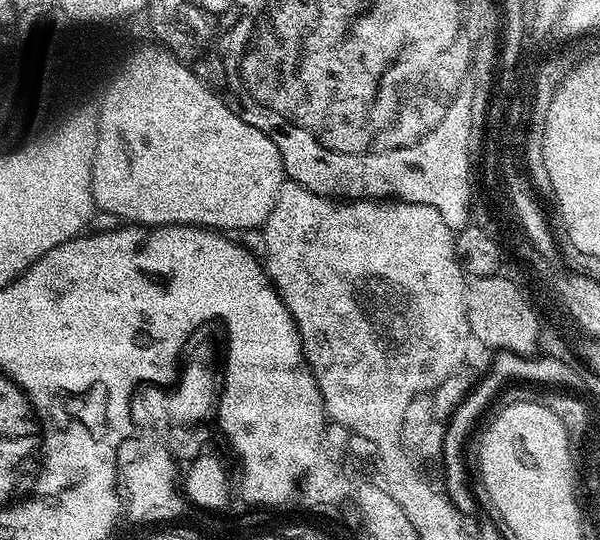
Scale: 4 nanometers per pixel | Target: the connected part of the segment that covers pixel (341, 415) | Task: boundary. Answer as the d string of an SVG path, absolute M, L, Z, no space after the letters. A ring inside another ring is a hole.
M283 182L280 186L280 194L276 194L276 202L272 206L272 214L268 214L266 223L261 229L262 237L267 242L264 255L264 267L266 275L274 289L280 294L284 306L292 314L294 324L302 339L302 353L309 353L311 364L318 373L318 379L322 383L322 391L326 393L326 403L334 416L342 420L342 423L350 424L363 432L370 439L377 440L381 444L385 454L386 472L394 468L394 476L402 476L402 480L414 480L415 471L410 471L406 457L399 449L398 421L402 419L402 411L406 408L407 400L414 392L422 391L431 384L442 380L444 373L450 372L463 356L471 351L472 337L468 326L468 314L466 313L466 285L467 277L458 265L458 259L454 253L455 233L440 218L432 206L423 204L403 204L384 200L348 200L321 196L304 186L293 182Z

